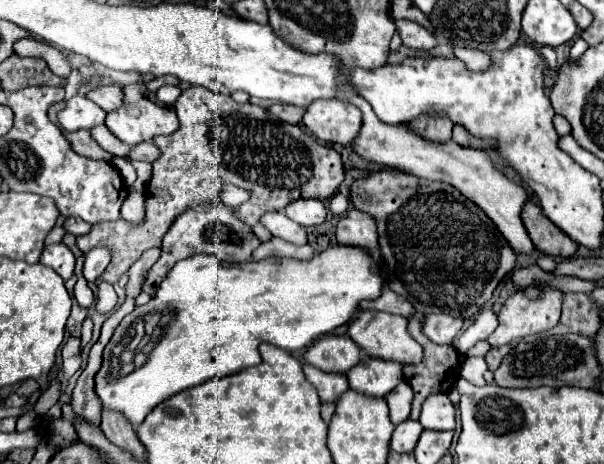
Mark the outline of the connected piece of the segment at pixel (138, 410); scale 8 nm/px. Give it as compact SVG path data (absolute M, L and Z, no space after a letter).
M332 246L306 262L268 258L262 262L224 264L210 254L196 254L180 260L168 272L156 296L146 306L134 308L114 330L114 336L104 348L102 366L94 376L94 392L102 408L122 414L132 426L140 426L152 408L168 396L260 364L258 346L262 342L270 342L288 352L308 348L322 334L346 324L362 300L378 298L382 286L380 262L360 248Z

